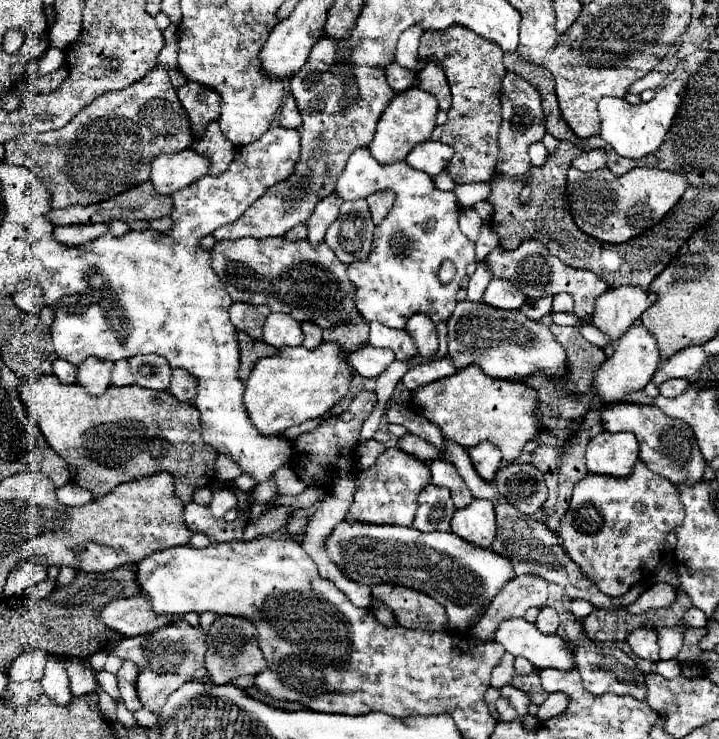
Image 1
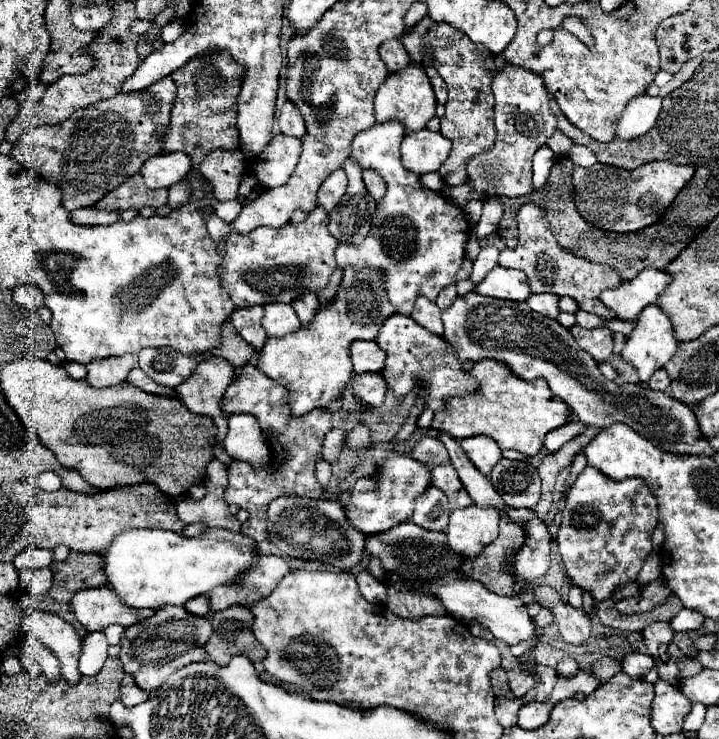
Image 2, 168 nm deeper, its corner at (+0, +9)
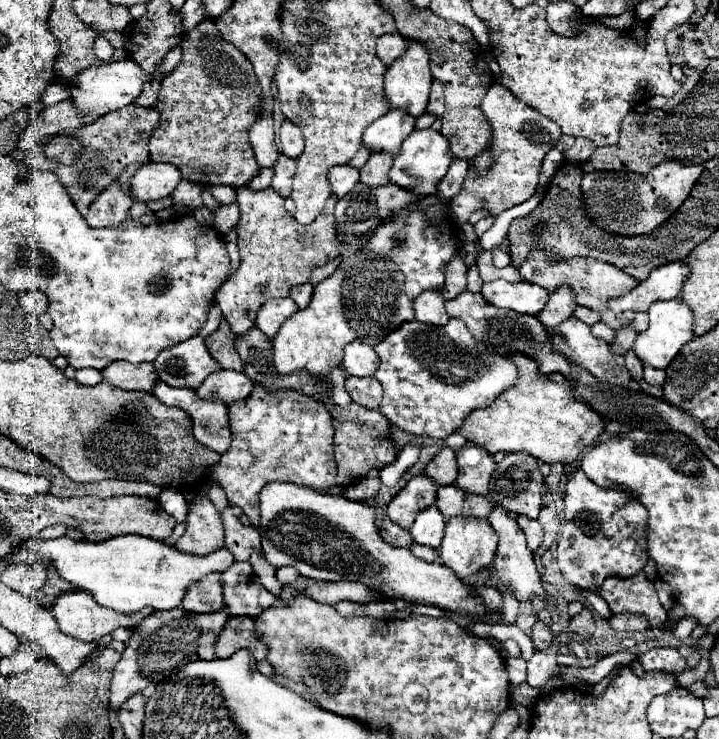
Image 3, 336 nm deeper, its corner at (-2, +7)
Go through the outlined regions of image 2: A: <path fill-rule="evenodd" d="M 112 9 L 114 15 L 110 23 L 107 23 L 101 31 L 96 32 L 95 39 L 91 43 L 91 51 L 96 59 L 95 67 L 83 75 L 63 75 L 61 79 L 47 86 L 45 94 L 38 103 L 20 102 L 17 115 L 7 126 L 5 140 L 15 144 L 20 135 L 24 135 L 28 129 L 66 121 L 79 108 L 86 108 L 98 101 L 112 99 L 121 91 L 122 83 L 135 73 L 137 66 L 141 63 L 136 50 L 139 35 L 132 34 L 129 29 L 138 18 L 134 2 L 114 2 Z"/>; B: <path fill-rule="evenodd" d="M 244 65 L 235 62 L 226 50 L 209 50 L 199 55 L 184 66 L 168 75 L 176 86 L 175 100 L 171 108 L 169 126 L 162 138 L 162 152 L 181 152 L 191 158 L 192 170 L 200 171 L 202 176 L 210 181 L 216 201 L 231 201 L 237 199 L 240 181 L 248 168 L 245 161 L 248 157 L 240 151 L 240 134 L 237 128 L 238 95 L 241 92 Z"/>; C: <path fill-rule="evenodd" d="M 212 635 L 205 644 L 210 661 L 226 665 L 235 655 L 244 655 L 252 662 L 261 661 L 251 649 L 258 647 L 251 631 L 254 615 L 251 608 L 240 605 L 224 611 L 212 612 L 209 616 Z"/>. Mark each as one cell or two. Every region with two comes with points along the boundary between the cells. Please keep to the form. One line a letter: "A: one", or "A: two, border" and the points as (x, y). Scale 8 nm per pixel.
A: one
B: two, border (239, 150), (219, 147), (213, 150), (199, 164), (198, 169)
C: one

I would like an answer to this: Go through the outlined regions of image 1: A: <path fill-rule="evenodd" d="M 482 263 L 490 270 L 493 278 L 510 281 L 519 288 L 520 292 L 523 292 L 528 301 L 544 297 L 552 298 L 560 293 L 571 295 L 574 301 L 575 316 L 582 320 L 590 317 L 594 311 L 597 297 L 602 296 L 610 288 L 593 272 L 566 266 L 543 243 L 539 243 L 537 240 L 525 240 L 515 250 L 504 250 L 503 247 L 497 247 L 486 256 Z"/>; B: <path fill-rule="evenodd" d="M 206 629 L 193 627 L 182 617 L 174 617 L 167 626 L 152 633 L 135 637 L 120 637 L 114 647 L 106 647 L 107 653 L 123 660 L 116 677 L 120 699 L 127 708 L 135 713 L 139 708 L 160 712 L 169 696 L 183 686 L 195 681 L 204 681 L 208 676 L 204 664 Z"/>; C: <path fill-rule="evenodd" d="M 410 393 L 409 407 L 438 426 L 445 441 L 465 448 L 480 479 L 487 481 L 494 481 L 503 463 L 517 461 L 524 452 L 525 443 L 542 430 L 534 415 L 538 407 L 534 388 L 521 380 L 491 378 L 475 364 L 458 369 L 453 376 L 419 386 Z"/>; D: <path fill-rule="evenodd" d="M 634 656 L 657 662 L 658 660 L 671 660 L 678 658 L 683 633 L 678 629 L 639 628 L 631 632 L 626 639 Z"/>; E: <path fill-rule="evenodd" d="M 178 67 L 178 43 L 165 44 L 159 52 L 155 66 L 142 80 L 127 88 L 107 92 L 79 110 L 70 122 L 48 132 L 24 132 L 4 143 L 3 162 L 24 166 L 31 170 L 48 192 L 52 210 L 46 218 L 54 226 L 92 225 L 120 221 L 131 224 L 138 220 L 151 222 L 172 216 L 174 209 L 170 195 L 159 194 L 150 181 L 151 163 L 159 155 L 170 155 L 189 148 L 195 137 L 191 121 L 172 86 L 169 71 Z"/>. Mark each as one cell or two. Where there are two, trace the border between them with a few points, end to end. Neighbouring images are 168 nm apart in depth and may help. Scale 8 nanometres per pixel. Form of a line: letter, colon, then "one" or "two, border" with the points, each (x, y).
A: one
B: two, border (123, 660), (125, 658), (129, 659), (138, 669), (135, 690), (142, 706)
C: two, border (466, 449), (483, 440), (490, 441), (499, 450), (503, 462)
D: two, border (658, 629), (656, 635), (658, 656), (660, 658)
E: two, border (149, 180), (147, 179), (113, 197), (99, 202), (74, 203), (69, 206), (52, 209)

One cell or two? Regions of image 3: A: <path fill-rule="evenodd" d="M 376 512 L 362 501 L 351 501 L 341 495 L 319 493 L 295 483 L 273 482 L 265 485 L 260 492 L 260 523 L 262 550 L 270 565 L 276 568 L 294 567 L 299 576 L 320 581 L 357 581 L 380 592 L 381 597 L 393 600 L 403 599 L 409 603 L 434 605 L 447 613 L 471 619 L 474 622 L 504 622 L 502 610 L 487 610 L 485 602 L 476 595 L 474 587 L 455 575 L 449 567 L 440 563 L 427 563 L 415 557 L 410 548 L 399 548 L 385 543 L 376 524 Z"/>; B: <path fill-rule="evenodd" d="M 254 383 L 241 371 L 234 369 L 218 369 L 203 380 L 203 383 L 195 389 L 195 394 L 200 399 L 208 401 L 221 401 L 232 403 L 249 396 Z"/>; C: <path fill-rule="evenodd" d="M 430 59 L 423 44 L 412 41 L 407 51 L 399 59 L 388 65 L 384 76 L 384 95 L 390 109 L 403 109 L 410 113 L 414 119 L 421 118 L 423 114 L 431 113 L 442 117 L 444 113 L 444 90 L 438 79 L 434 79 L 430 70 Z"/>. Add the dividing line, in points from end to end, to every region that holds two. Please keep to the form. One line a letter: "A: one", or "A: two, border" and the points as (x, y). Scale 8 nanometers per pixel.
A: one
B: one
C: two, border (433, 78), (429, 87), (426, 112)

